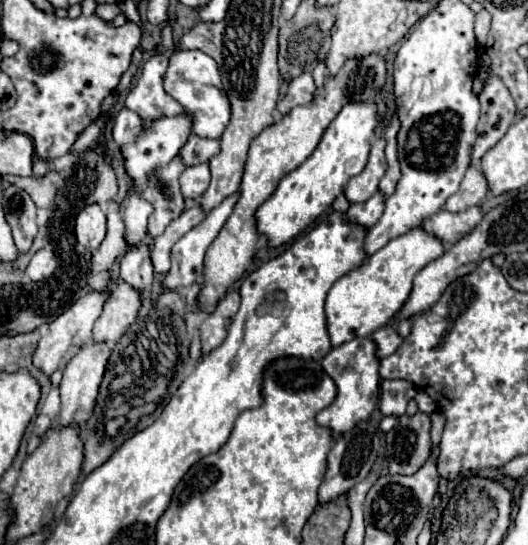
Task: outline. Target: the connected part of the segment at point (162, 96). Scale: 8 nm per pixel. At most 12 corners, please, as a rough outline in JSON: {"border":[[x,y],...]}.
{"border":[[168,57],[148,59],[124,105],[144,127],[184,109],[164,89]]}

